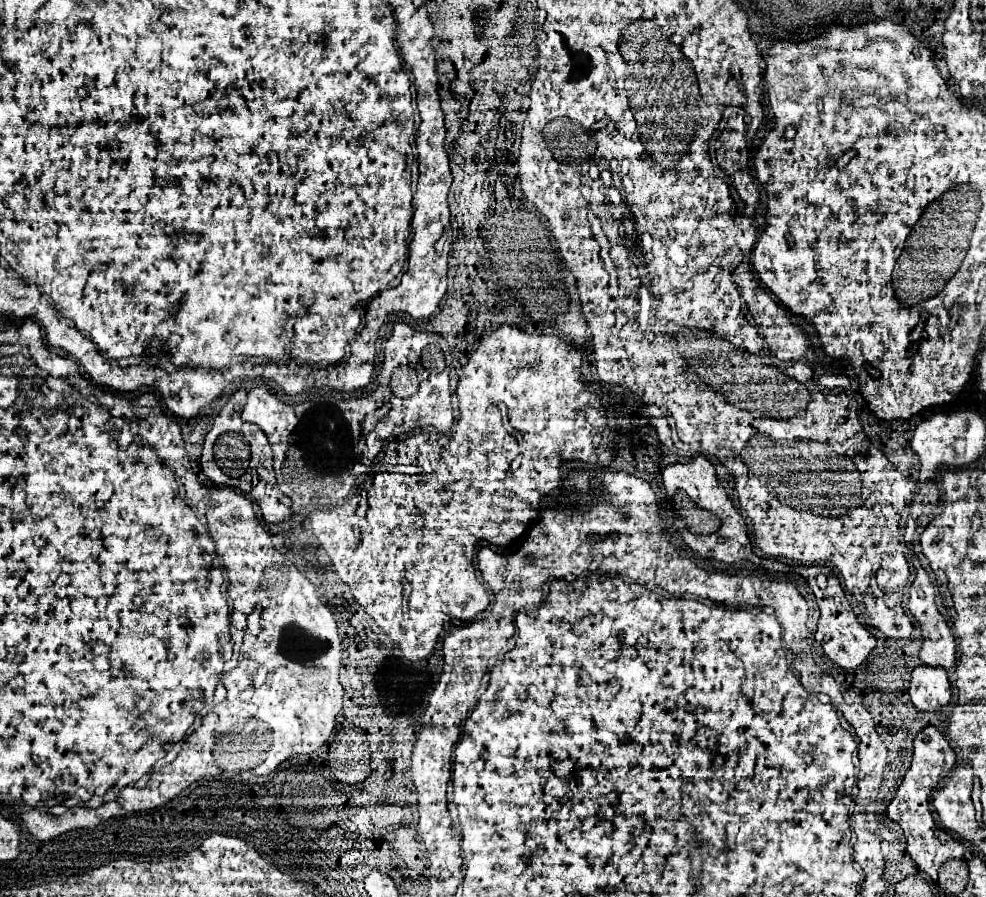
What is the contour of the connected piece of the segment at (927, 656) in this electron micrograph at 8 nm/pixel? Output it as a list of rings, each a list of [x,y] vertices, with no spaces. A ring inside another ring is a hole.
[[[943,622],[939,626],[923,624],[921,628],[923,628],[923,646],[919,650],[921,662],[927,666],[939,666],[949,670],[955,664],[955,640],[951,630]],[[933,634],[939,634],[941,638]]]

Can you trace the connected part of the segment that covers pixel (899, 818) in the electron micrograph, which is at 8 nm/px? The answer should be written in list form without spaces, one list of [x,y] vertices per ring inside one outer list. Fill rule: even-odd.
[[[917,760],[915,764],[911,762],[909,768],[913,770],[913,778],[917,778],[917,780],[905,780],[907,774],[909,774],[909,770],[905,772],[899,790],[895,792],[893,800],[891,800],[889,806],[887,806],[887,816],[903,828],[903,832],[905,832],[905,836],[907,836],[907,852],[909,852],[909,856],[917,862],[917,866],[919,866],[923,872],[927,872],[927,874],[935,880],[935,878],[937,878],[937,868],[939,868],[945,860],[949,860],[949,858],[963,858],[963,854],[965,854],[965,844],[959,842],[959,840],[955,840],[955,838],[953,838],[949,832],[945,832],[943,828],[939,828],[939,826],[935,824],[933,816],[931,816],[931,810],[929,810],[929,798],[931,798],[929,794],[931,794],[931,790],[933,790],[933,788],[931,788],[931,774],[933,774],[933,772],[931,772],[931,760],[929,760],[929,762],[927,762],[927,760]],[[911,784],[913,784],[913,788],[915,788],[915,786],[917,786],[917,788],[927,786],[927,790],[913,790]]]

